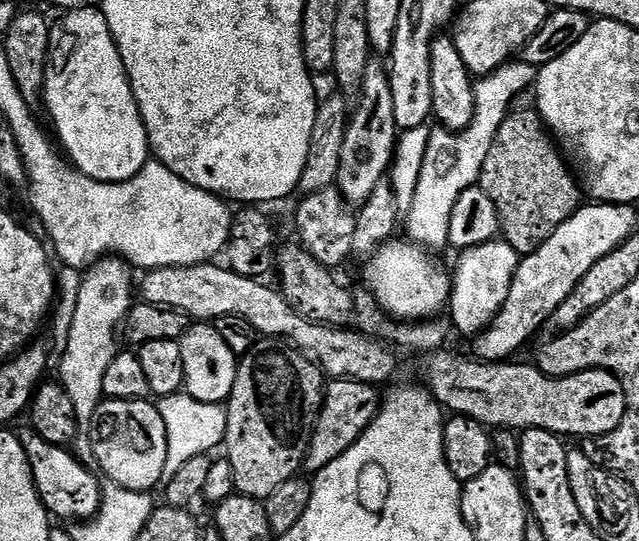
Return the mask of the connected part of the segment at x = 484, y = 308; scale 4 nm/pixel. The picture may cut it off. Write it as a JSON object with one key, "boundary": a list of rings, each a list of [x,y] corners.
{"boundary":[[[496,237],[485,245],[470,247],[458,258],[459,264],[453,270],[449,312],[456,329],[463,335],[474,337],[491,325],[495,314],[505,305],[521,256],[502,238]]]}

